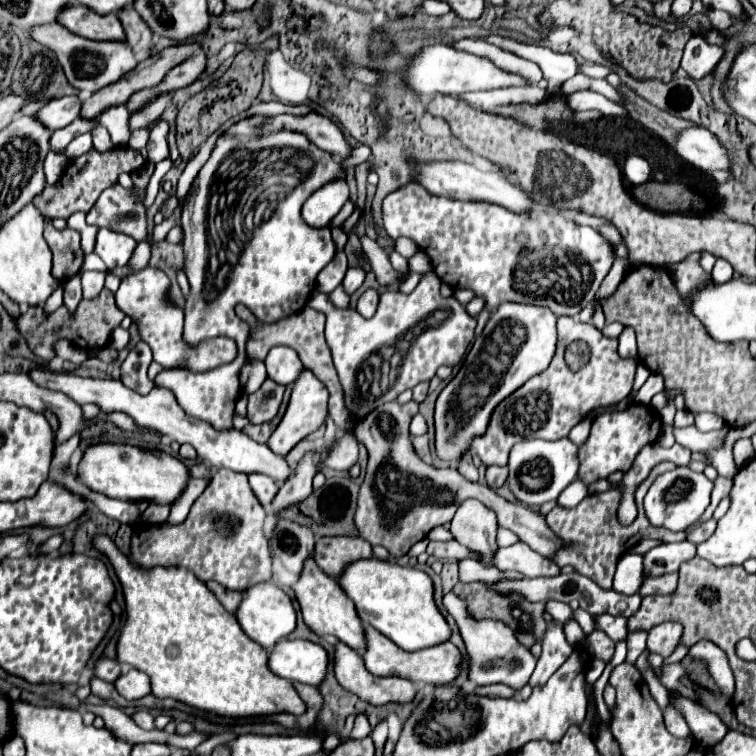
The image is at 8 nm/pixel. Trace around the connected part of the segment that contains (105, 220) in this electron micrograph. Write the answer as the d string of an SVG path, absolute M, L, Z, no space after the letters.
M112 186L100 194L86 216L88 224L130 234L134 240L146 240L146 210L142 198L122 186Z

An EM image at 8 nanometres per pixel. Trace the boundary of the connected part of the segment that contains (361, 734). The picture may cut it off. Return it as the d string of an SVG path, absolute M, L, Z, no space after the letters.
M356 716L356 724L354 724L354 730L350 734L350 738L366 738L370 736L370 724L366 720L366 716Z

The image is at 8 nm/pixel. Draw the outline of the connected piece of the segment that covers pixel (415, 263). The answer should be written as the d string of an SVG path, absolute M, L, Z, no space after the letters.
M420 252L420 254L414 254L414 256L410 258L410 268L412 268L412 272L416 272L416 274L424 274L424 272L432 270L432 264L430 264L430 258L428 258L424 252Z

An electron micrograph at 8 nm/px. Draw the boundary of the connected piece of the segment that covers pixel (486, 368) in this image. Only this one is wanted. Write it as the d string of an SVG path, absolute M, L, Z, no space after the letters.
M502 304L490 316L484 332L474 340L466 354L458 374L436 402L436 454L440 460L456 464L460 454L470 448L470 440L484 434L488 416L496 404L520 388L528 378L550 366L558 342L556 322L558 316L550 308L534 304Z

